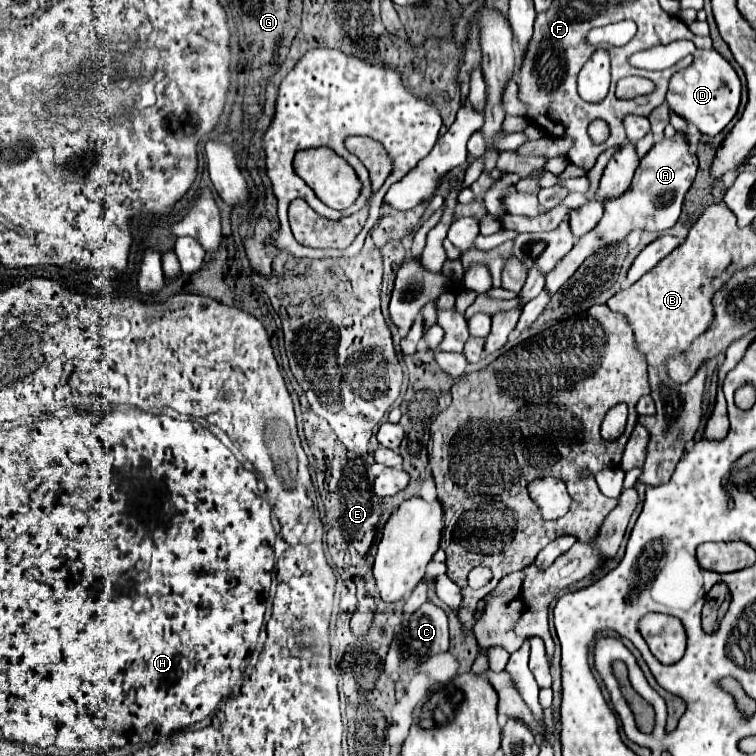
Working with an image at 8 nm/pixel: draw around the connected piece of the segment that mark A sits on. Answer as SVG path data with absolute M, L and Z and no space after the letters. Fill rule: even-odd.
M675 132L673 138L663 138L661 142L657 142L643 156L639 168L635 170L633 184L627 190L627 194L623 194L611 202L605 202L605 214L603 214L601 222L595 226L595 230L591 230L589 234L579 238L577 244L573 246L573 250L551 270L551 274L547 274L545 288L551 294L559 292L559 288L575 274L575 270L585 262L587 256L595 254L599 248L609 248L609 246L623 242L627 238L627 234L631 234L633 230L663 232L663 230L673 228L675 222L679 220L683 198L695 180L697 166L699 166L697 156L689 152L689 142L687 142L685 132Z

